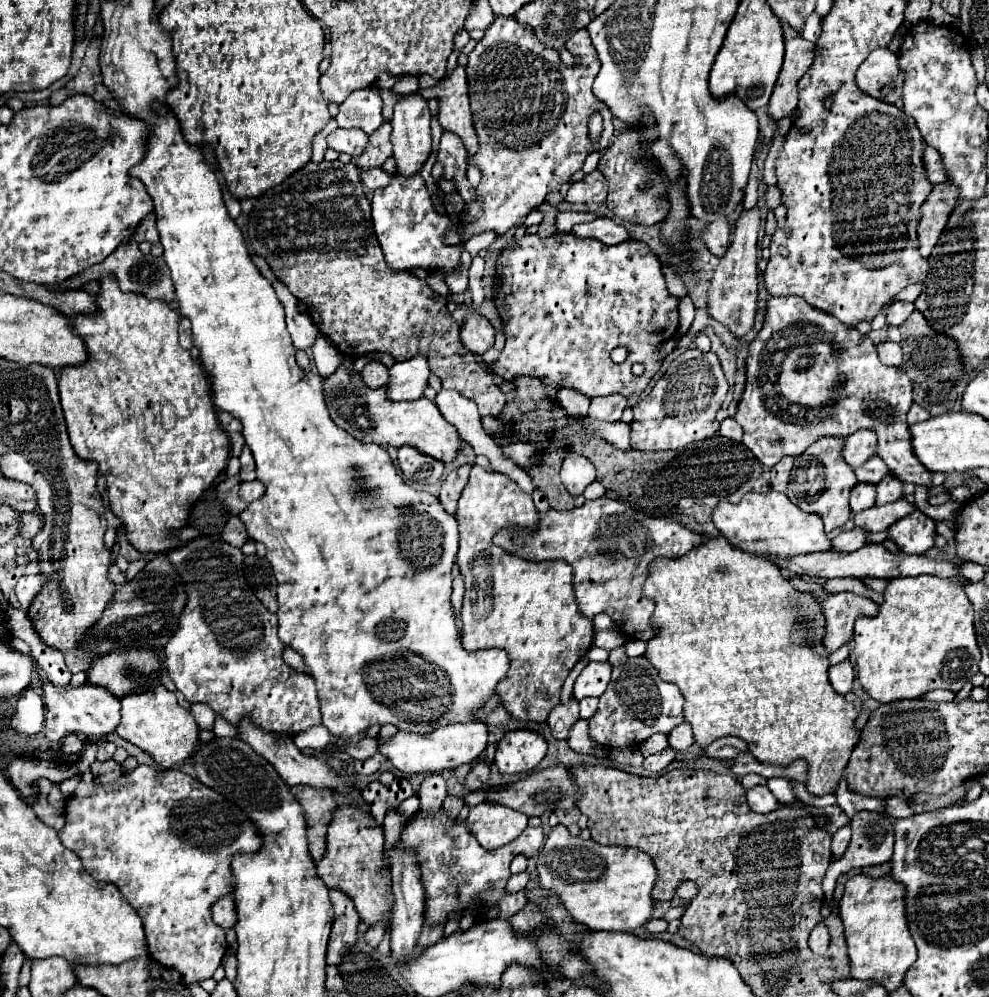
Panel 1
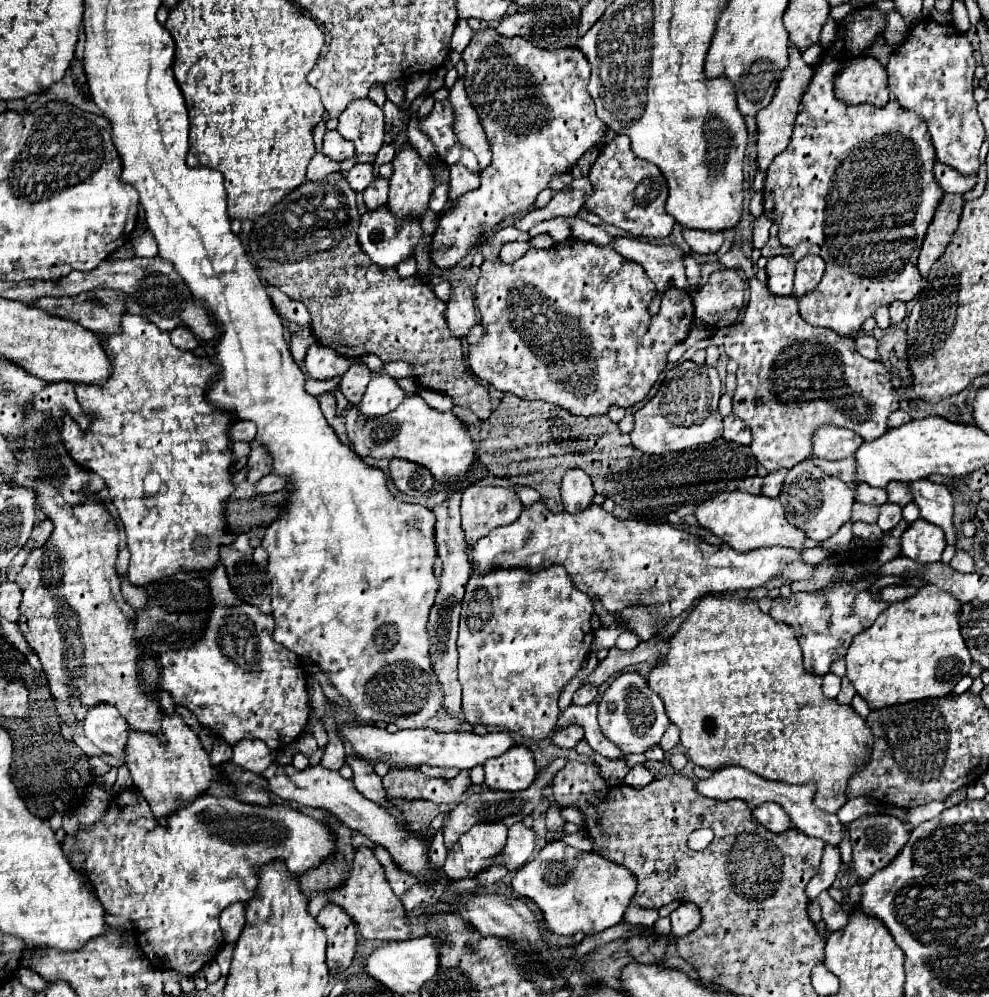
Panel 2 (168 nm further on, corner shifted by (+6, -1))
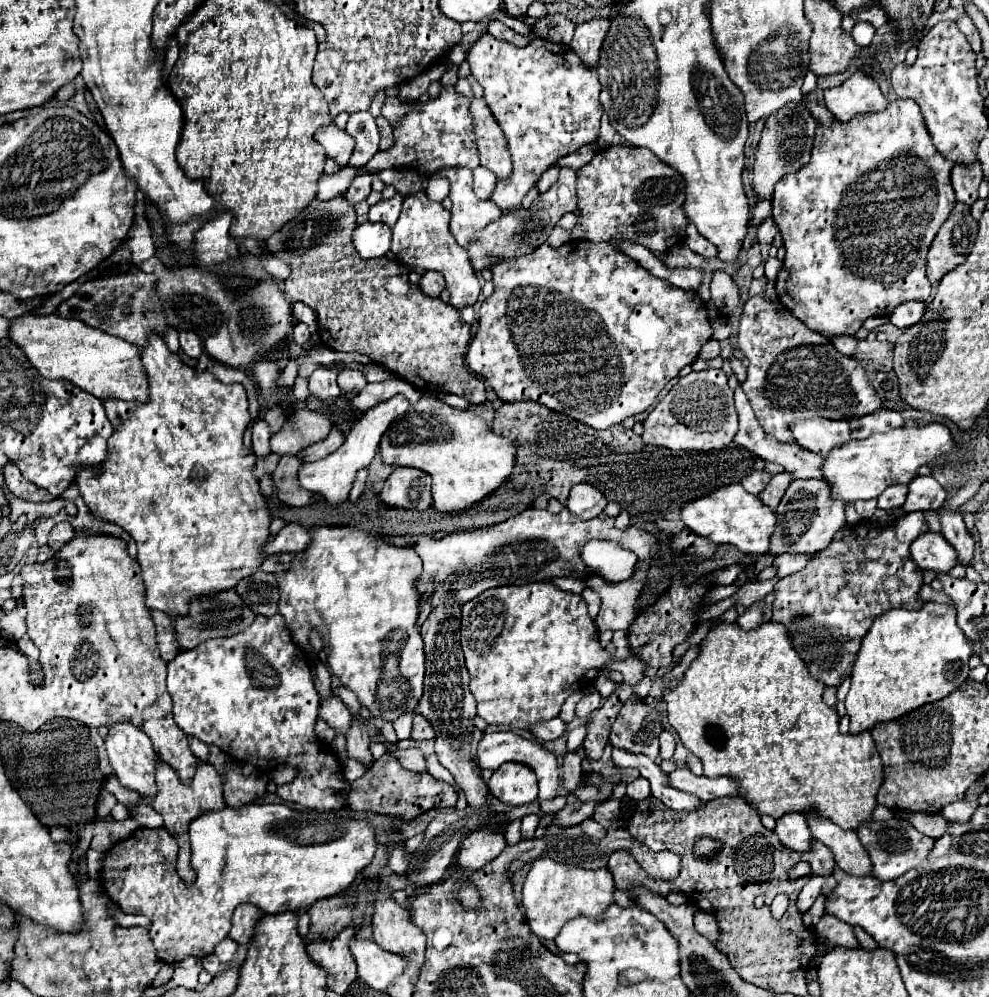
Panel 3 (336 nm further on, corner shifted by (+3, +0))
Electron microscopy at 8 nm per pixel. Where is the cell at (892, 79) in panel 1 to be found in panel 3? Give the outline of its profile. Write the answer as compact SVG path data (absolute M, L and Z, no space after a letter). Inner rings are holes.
M862 69L848 77L842 85L826 89L824 103L840 121L848 121L858 113L884 111L888 107L888 99L882 95L876 79Z

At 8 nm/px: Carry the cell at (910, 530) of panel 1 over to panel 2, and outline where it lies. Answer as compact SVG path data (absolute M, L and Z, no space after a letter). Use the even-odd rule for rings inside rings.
M921 518L915 520L901 538L903 556L917 562L939 562L945 546L947 542L943 540L943 532Z

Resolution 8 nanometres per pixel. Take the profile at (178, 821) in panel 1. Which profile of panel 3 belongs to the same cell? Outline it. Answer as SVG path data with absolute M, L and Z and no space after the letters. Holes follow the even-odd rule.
M250 803L202 813L198 819L190 821L188 835L192 847L190 867L196 871L194 883L184 883L176 873L178 845L164 827L140 827L128 839L112 845L98 873L104 891L124 913L146 915L152 921L148 935L164 963L182 963L186 957L202 959L210 955L216 943L228 935L232 925L230 917L240 903L256 905L264 913L306 911L314 901L344 891L354 881L356 873L372 861L376 851L370 823L334 813L294 811L284 803Z

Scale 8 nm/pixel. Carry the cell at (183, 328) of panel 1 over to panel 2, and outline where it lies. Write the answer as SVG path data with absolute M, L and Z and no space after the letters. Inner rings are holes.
M179 326L179 328L175 328L175 330L171 332L171 342L173 342L177 348L189 350L189 352L199 346L197 336L195 336L189 328L185 328L185 326Z

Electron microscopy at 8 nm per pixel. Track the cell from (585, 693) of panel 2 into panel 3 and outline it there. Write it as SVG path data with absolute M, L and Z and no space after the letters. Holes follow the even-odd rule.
M598 691L588 693L588 695L584 695L584 697L578 701L578 705L576 705L576 715L578 715L578 717L590 717L590 715L600 707L600 703L602 703L602 695L600 695Z

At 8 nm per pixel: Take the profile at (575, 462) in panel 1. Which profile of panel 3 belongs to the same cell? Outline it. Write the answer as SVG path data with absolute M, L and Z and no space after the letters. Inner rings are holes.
M578 483L570 489L568 495L568 511L580 519L592 519L600 515L606 507L608 499L590 483Z

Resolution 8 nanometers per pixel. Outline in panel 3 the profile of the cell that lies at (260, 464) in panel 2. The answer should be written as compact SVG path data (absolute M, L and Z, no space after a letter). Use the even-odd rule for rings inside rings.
M282 455L278 461L276 471L272 473L276 495L282 503L286 505L308 505L310 503L310 493L296 483L296 473L300 469L300 459L294 455Z

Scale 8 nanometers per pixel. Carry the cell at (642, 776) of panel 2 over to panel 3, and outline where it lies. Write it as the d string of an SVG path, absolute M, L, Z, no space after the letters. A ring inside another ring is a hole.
M642 777L634 779L634 781L628 785L626 795L628 795L630 799L634 799L634 801L640 801L640 799L650 797L650 783L648 783L648 779L642 779Z

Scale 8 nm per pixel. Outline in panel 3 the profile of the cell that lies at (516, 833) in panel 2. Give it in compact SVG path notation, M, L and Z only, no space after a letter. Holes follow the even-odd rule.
M526 815L522 819L522 839L534 837L534 831L538 827L538 815Z

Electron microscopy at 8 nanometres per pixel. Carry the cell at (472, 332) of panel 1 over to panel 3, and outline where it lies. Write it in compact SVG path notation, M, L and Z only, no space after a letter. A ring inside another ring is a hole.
M426 191L406 195L400 217L392 227L392 253L400 263L408 267L440 271L450 291L450 305L454 309L464 309L476 303L480 295L480 281L474 275L468 253L452 239L448 223L450 223L450 211L446 211L440 203L434 203L426 195Z

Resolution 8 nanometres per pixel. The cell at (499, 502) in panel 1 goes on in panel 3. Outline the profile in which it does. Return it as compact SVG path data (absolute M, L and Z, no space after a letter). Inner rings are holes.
M550 581L530 585L502 585L486 589L462 607L462 649L470 673L470 691L478 703L478 717L490 725L508 725L530 731L536 723L550 721L560 713L562 703L574 693L592 685L598 673L611 661L623 660L632 654L627 632L614 631L614 655L602 649L598 629L588 615L586 601L580 595L558 589Z

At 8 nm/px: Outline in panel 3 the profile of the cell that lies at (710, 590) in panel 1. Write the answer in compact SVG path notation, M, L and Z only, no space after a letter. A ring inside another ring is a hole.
M716 621L716 623L712 623L708 635L702 639L700 649L698 649L698 657L690 663L690 667L686 669L686 673L684 673L682 681L678 683L678 687L664 691L664 701L668 705L668 723L670 723L670 727L678 733L680 741L684 743L684 747L690 749L690 753L694 753L702 761L704 775L706 777L728 775L732 779L738 779L740 795L752 807L756 807L756 811L760 815L772 815L774 819L778 819L784 813L804 811L806 807L816 805L816 811L822 817L832 819L842 829L858 829L860 823L866 823L866 821L872 819L870 813L876 807L876 793L878 793L878 787L882 783L882 761L880 761L880 755L878 755L878 751L874 747L874 741L872 741L872 735L870 735L868 729L862 731L862 733L856 733L856 735L840 733L840 729L838 729L840 717L838 717L836 709L828 707L822 701L822 691L824 689L826 689L826 685L818 683L814 677L810 677L810 673L806 671L806 663L802 663L800 655L794 651L794 647L792 647L792 643L790 643L790 639L786 635L786 627L782 627L780 623L766 621L766 623L760 623L756 629L748 629L746 631L738 623Z

